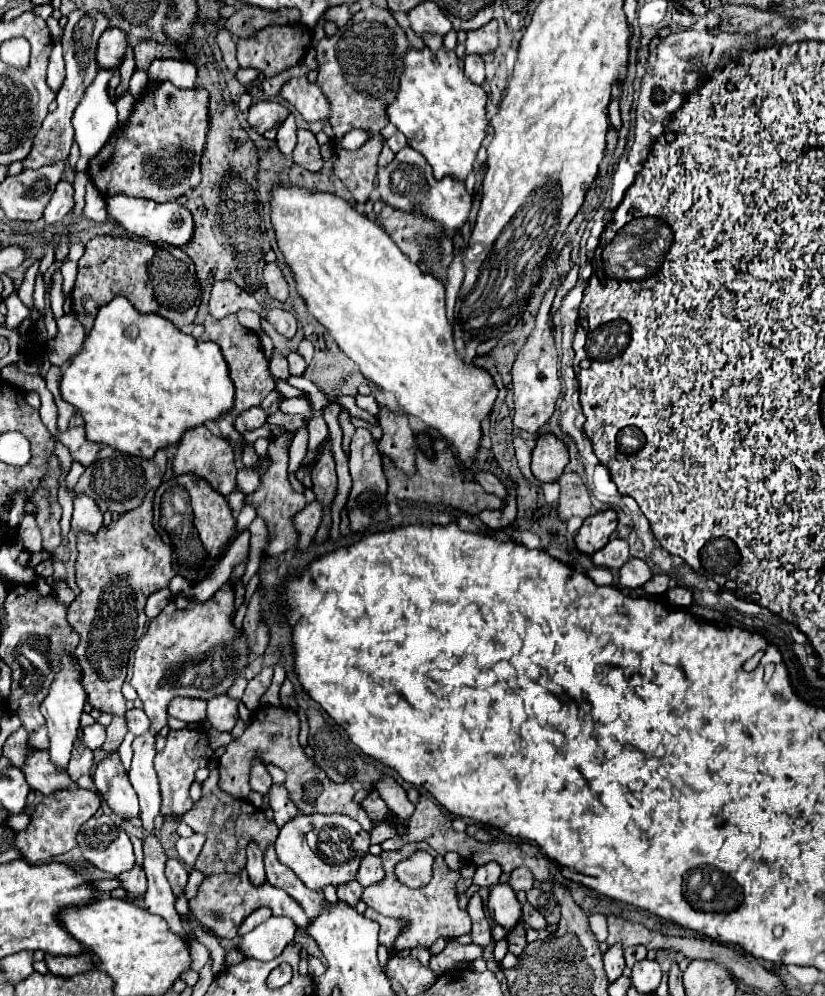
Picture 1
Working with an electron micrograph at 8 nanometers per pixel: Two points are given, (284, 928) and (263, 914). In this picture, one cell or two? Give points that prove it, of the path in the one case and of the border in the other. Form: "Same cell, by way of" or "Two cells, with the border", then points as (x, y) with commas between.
Two cells, with the border (241, 936), (256, 929), (261, 923), (272, 917), (272, 914)

